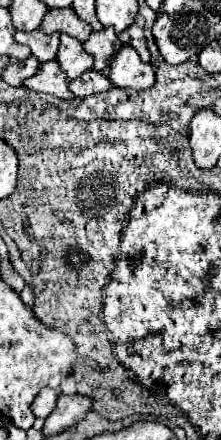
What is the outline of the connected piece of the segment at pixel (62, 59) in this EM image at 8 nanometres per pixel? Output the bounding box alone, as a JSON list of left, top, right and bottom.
[56,33,92,79]

